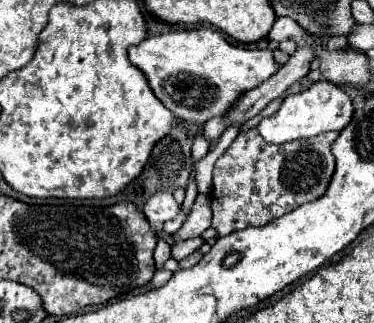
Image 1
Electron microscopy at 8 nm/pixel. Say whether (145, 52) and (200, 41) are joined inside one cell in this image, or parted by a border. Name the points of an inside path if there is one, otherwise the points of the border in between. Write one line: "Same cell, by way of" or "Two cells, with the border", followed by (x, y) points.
Same cell, by way of (154, 59), (195, 58)

